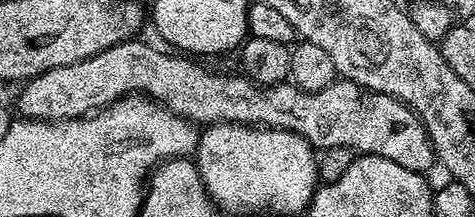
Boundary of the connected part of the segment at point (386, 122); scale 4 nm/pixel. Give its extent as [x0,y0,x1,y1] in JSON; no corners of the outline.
[19,41,437,173]

